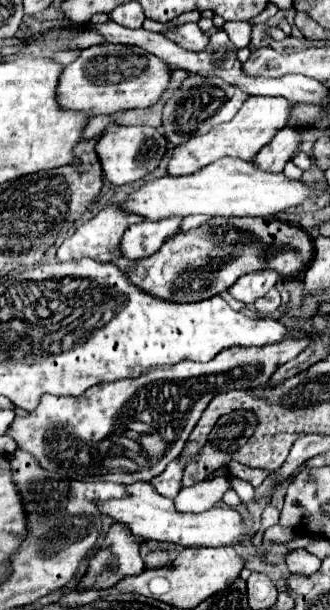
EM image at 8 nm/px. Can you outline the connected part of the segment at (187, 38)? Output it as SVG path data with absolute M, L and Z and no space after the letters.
M183 24L183 26L177 26L175 30L171 32L165 32L165 36L169 40L173 40L175 44L179 44L181 48L185 50L203 50L209 42L209 38L203 34L203 30L197 26L197 24Z

